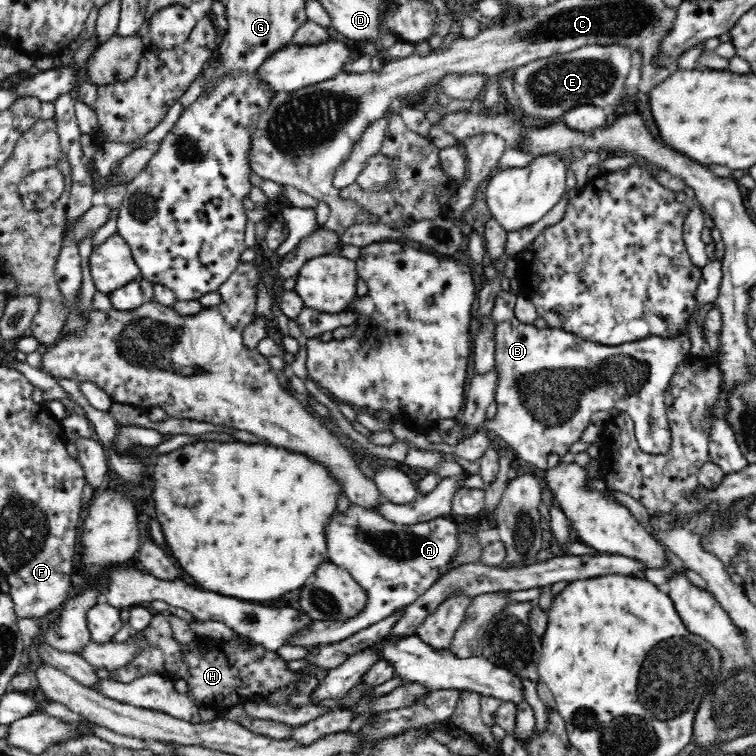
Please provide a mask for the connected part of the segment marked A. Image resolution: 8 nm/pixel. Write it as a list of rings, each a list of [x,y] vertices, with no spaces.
[[[350,503],[346,511],[332,511],[330,520],[325,524],[325,541],[328,559],[338,564],[364,589],[366,604],[352,618],[346,621],[314,621],[302,634],[290,638],[288,644],[314,649],[320,643],[334,644],[354,636],[372,624],[391,615],[397,608],[408,606],[419,599],[434,583],[441,572],[448,572],[451,554],[458,546],[456,536],[459,531],[450,517],[434,517],[418,524],[398,524],[384,518],[378,511]]]

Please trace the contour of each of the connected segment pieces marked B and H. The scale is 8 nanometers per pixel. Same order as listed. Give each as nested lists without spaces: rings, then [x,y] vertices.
[[[501,291],[496,298],[492,319],[497,325],[495,368],[500,371],[500,382],[496,388],[495,401],[497,414],[492,420],[485,419],[476,433],[494,432],[504,442],[513,446],[520,458],[531,462],[541,469],[552,469],[560,458],[568,452],[571,444],[579,440],[579,434],[591,424],[590,419],[598,410],[608,411],[616,408],[626,412],[634,422],[635,437],[641,452],[664,454],[670,448],[670,427],[664,408],[663,392],[676,367],[690,357],[688,333],[666,340],[662,336],[620,344],[620,346],[603,346],[581,336],[576,336],[563,329],[546,328],[537,330],[532,325],[520,323],[514,317],[514,304],[518,295]]]
[[[165,613],[154,615],[146,628],[134,629],[129,638],[141,638],[145,641],[143,645],[137,646],[130,662],[109,670],[110,680],[130,684],[136,678],[144,678],[148,674],[167,676],[172,681],[177,676],[186,682],[185,695],[191,702],[198,707],[209,708],[218,717],[222,716],[224,710],[254,701],[256,696],[268,696],[284,688],[291,690],[291,696],[310,694],[319,683],[318,676],[312,671],[302,673],[290,669],[289,662],[278,651],[269,651],[243,635],[236,635],[231,639],[203,637],[203,641],[202,637],[195,636],[182,645],[180,641],[176,641],[176,635]]]

